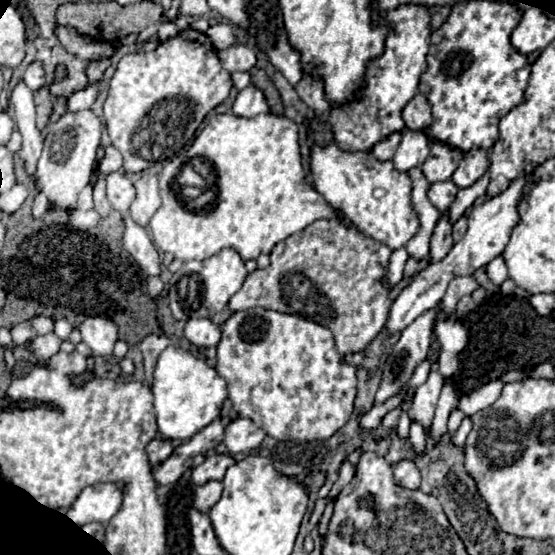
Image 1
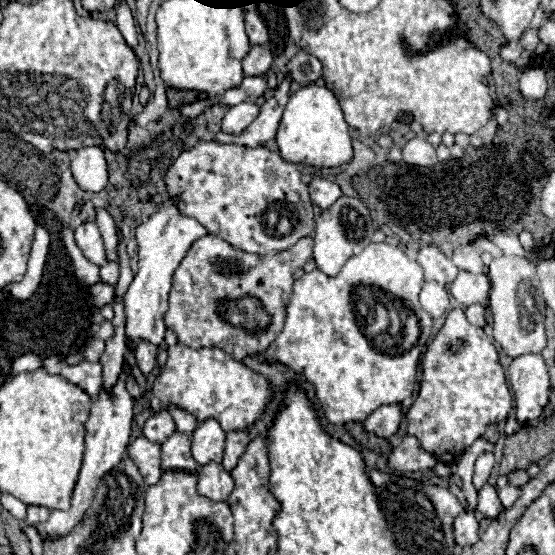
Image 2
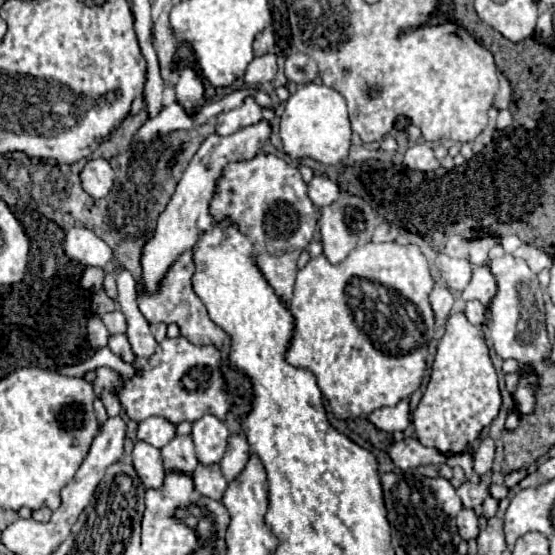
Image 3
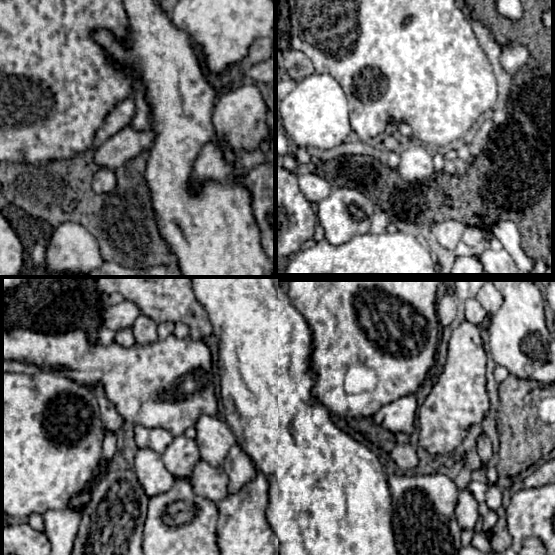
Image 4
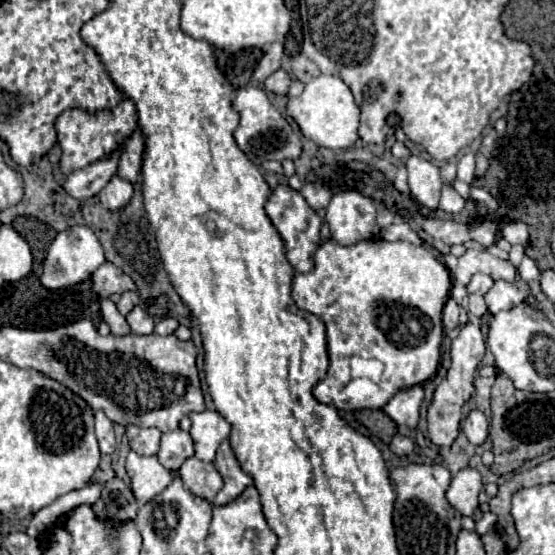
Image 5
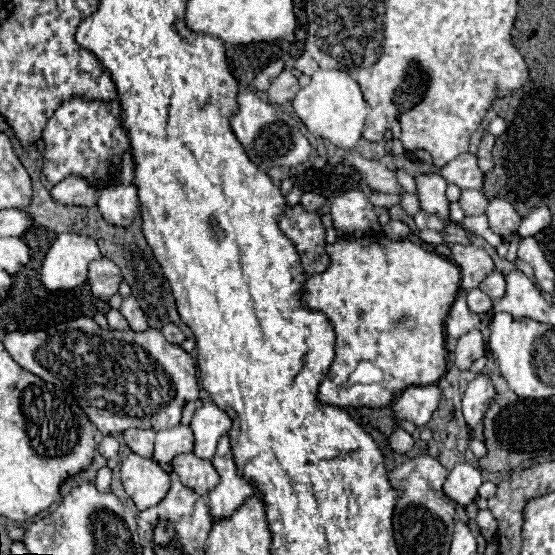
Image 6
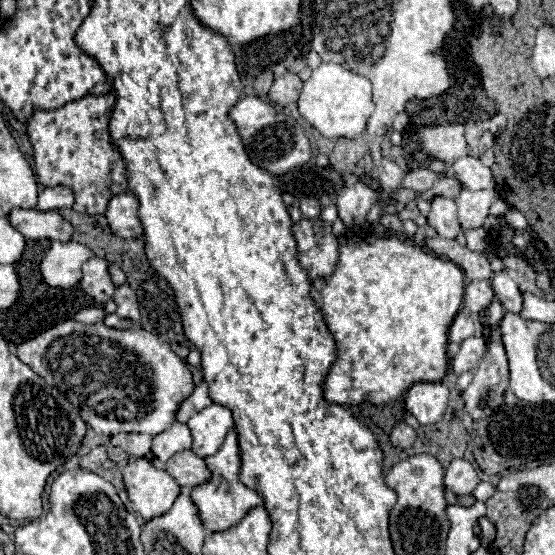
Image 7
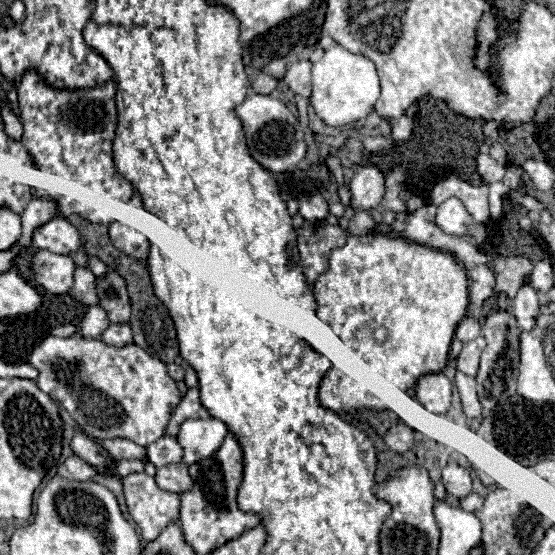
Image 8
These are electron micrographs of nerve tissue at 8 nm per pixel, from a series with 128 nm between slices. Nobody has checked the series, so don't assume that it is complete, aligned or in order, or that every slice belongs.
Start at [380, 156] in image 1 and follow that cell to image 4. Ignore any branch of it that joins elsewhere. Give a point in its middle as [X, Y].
[241, 469]

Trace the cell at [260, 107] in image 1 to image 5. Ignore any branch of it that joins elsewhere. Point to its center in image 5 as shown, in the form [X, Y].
[404, 408]

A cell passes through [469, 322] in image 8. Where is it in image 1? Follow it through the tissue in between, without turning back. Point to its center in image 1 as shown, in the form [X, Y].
[147, 199]

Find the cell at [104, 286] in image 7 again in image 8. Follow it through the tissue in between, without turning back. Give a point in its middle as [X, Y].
[85, 284]

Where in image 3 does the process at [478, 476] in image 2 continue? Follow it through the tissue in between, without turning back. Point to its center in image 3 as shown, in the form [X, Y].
[483, 459]

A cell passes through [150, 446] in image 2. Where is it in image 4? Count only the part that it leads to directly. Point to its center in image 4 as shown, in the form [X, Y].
[152, 472]

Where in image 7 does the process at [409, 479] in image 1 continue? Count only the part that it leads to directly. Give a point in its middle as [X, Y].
[123, 211]

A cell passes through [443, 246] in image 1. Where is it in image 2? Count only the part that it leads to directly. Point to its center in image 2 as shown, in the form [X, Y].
[146, 354]

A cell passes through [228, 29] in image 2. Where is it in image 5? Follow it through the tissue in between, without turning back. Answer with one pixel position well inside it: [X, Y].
[238, 5]

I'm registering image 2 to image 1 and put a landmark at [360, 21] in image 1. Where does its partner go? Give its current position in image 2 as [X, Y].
[311, 545]

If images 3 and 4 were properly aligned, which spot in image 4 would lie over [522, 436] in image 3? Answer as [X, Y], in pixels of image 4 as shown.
[522, 440]

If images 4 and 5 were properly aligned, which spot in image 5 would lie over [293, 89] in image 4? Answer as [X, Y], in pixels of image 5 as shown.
[298, 94]

